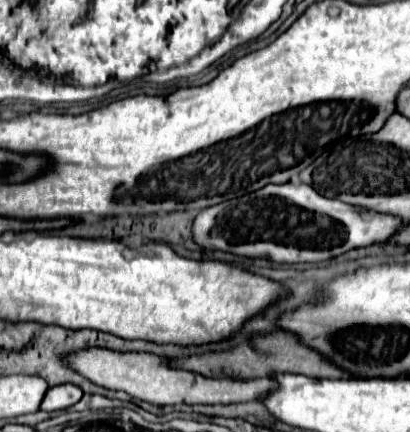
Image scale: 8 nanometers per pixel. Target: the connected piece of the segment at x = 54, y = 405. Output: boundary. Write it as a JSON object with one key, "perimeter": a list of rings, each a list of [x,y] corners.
{"perimeter":[[[70,383],[58,385],[58,387],[48,389],[46,397],[42,399],[40,409],[42,411],[62,411],[62,409],[68,409],[74,403],[78,403],[82,395],[84,395],[82,389],[78,389],[76,385],[70,385]]]}

